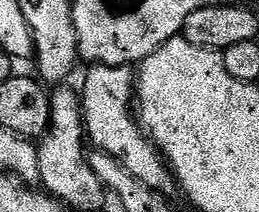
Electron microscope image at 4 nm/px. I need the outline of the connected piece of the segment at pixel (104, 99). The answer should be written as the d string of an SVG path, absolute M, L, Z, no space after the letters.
M93 65L88 70L85 75L85 91L80 92L81 114L85 121L88 142L96 150L105 151L115 157L115 161L119 161L119 165L123 165L123 169L127 169L131 177L135 177L151 190L162 193L174 190L175 180L169 164L135 118L134 68Z

